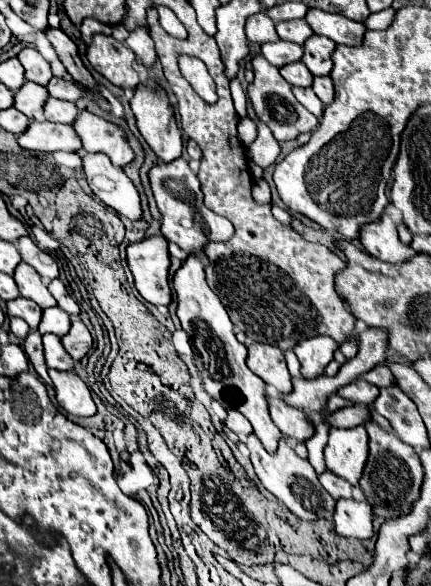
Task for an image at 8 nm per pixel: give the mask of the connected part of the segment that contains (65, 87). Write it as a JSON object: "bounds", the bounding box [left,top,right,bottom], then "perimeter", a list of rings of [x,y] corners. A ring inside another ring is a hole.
{"bounds":[47,78,87,102],"perimeter":[[[51,78],[51,82],[47,84],[47,90],[49,90],[49,96],[59,98],[59,100],[69,100],[69,102],[75,102],[87,96],[87,92],[79,88],[75,82],[67,82],[63,78]]]}

